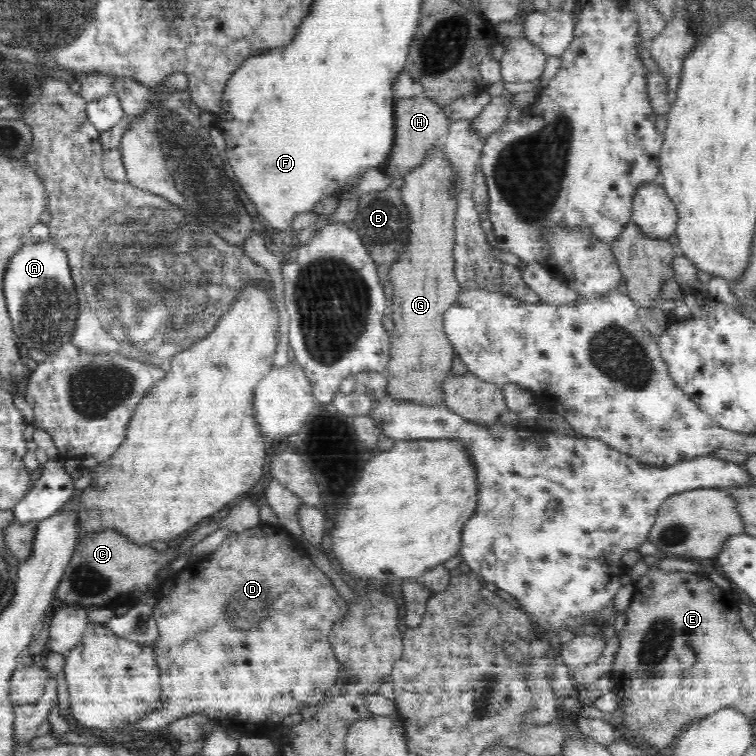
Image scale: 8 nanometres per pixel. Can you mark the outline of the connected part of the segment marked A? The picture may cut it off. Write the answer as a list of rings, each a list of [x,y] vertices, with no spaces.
[[[49,239],[38,242],[24,244],[10,260],[4,276],[4,294],[20,346],[40,348],[50,355],[71,340],[77,329],[79,304],[65,249]]]

